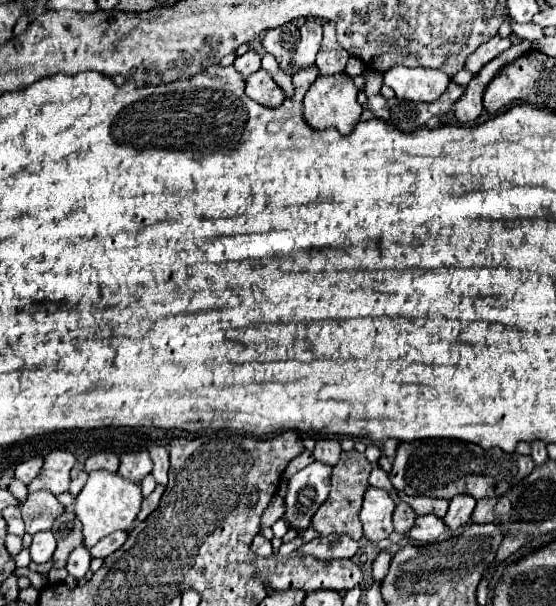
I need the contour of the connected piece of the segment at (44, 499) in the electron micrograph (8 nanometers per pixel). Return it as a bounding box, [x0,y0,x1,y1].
[20,490,66,535]

